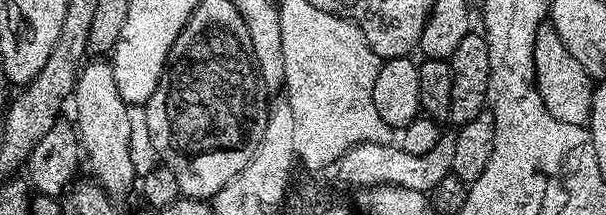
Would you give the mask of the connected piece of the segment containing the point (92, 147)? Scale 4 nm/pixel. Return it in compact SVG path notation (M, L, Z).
M94 58L89 64L90 61L79 71L72 93L74 112L78 115L76 127L80 148L84 153L85 167L86 164L90 167L89 175L96 181L97 187L107 197L122 196L136 184L132 150L128 146L128 105L120 98L120 90L116 90L116 80L109 63L105 59Z

